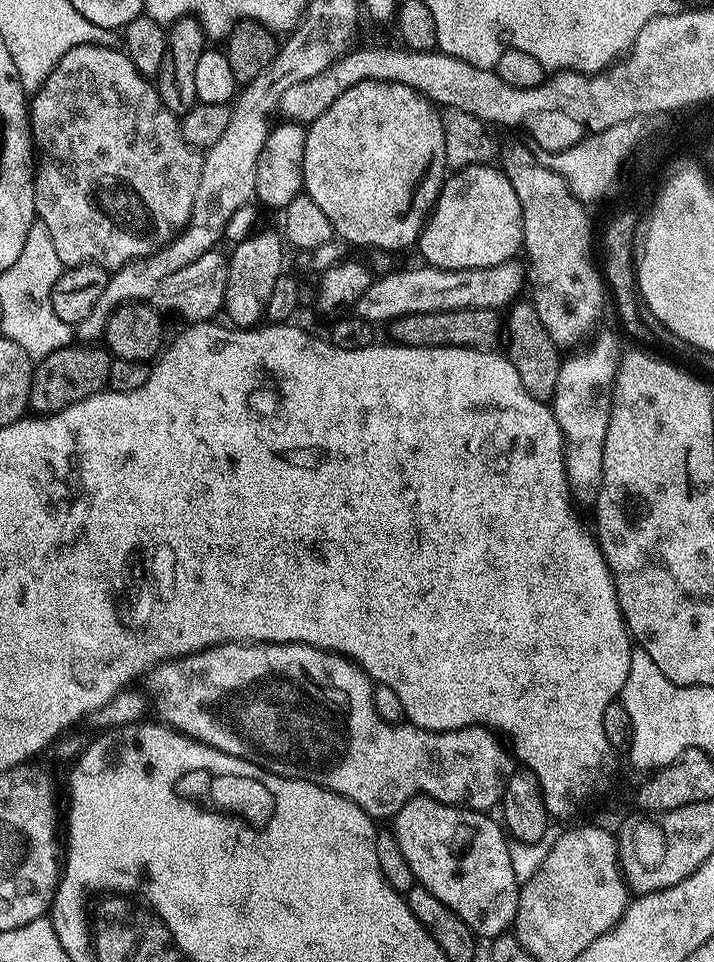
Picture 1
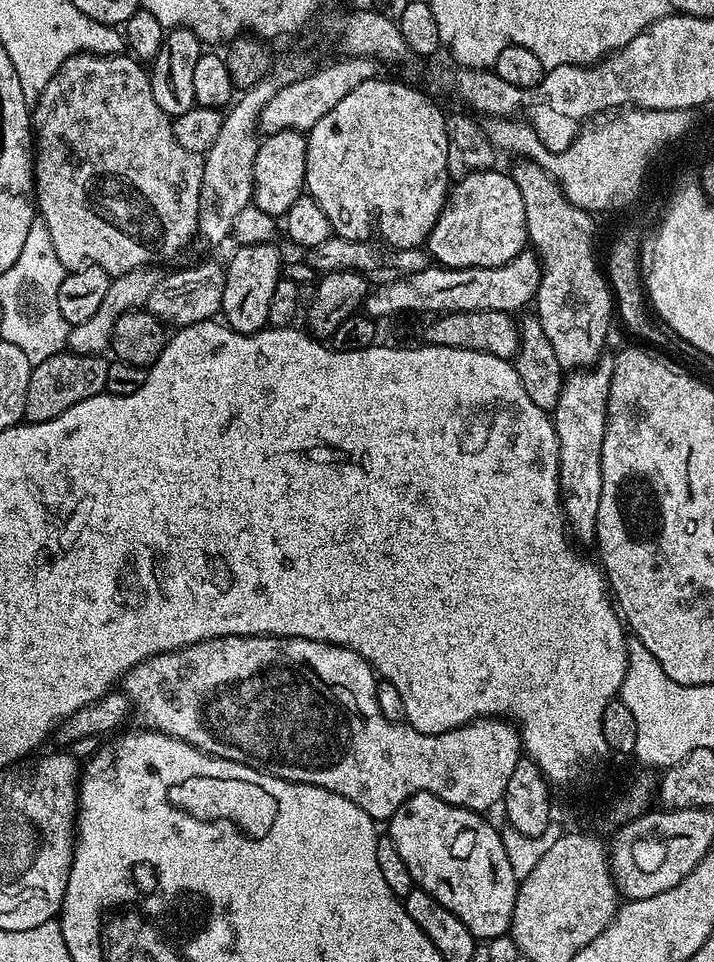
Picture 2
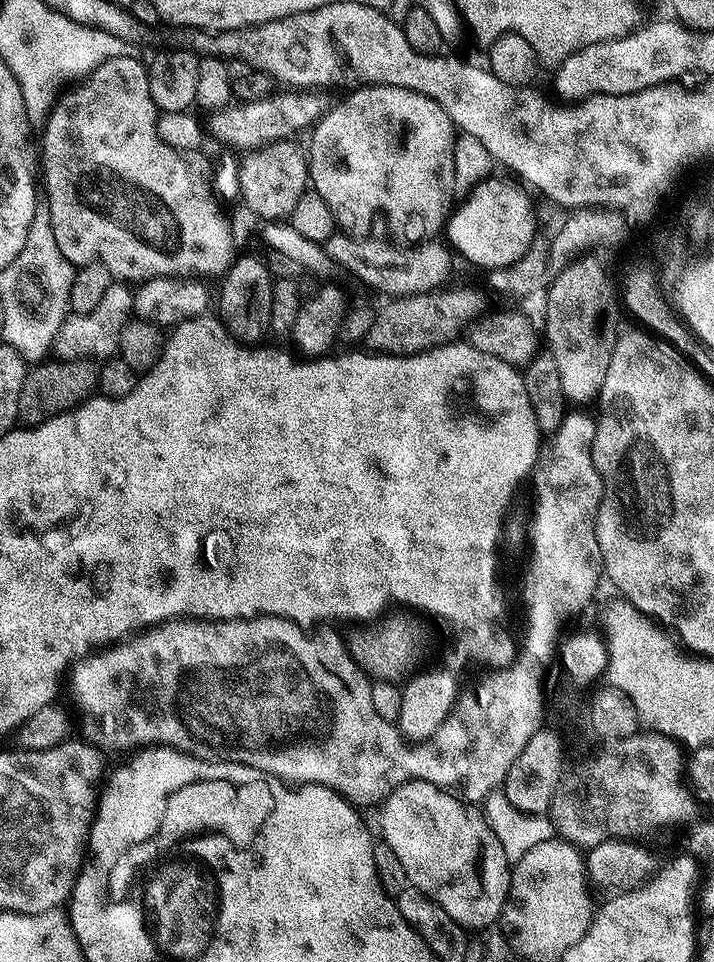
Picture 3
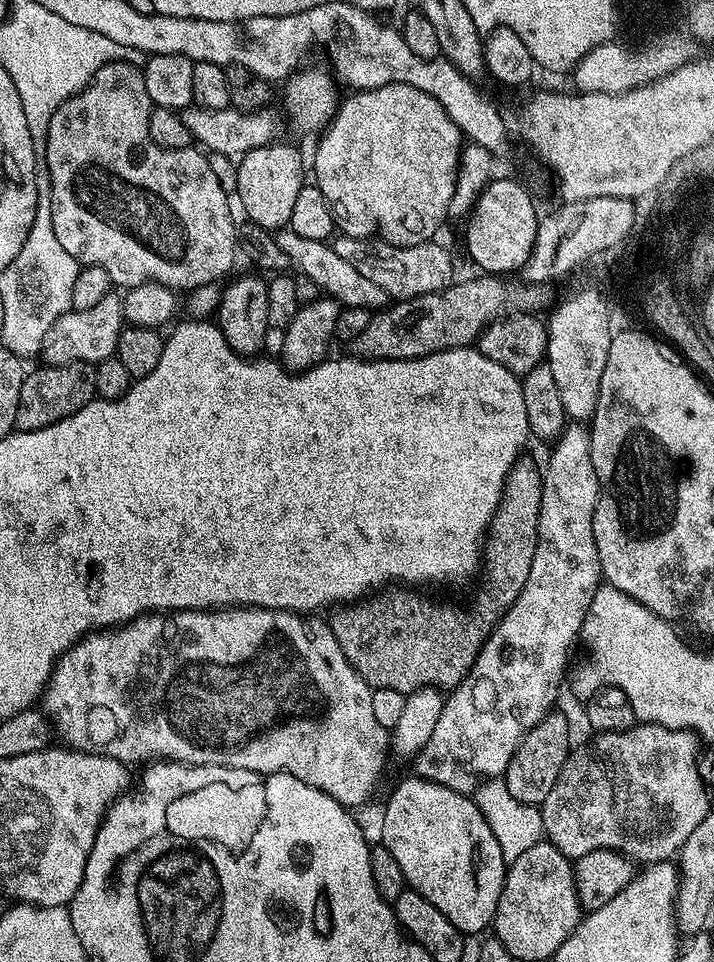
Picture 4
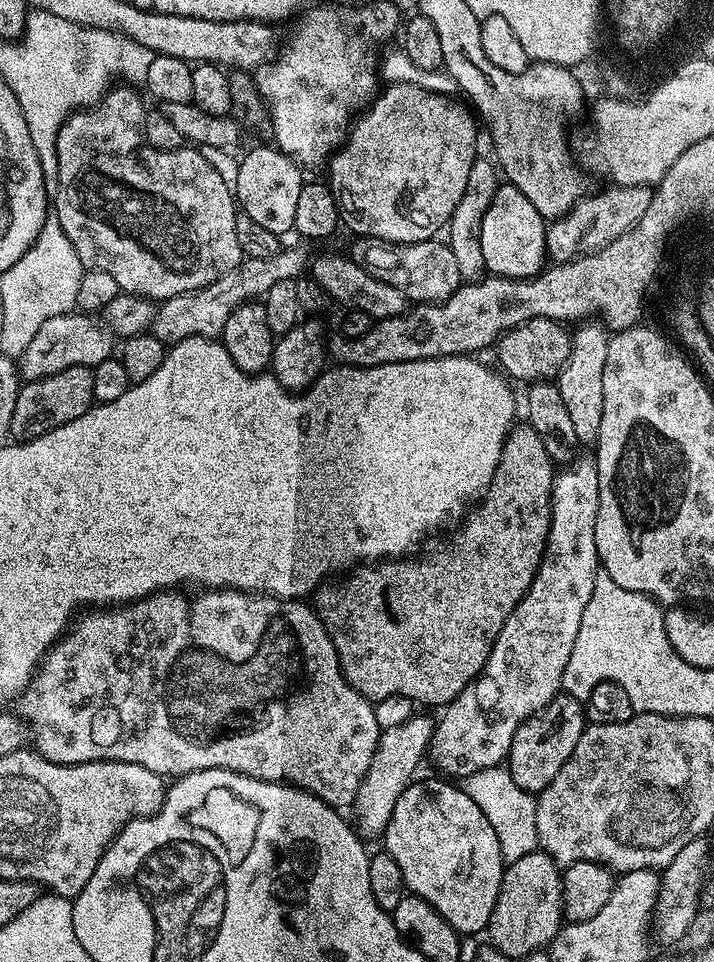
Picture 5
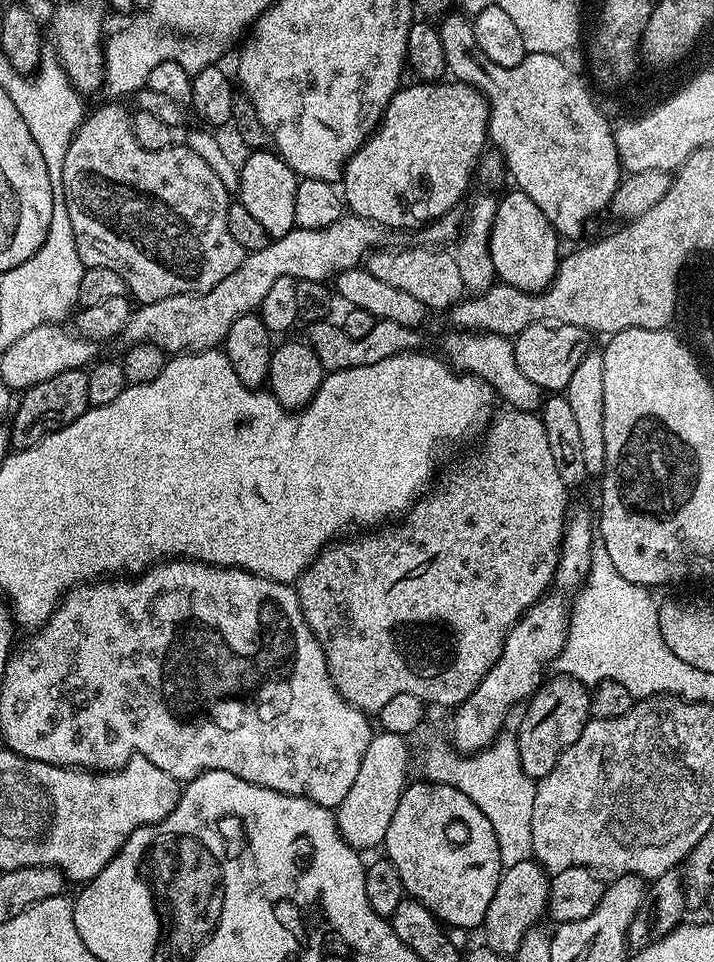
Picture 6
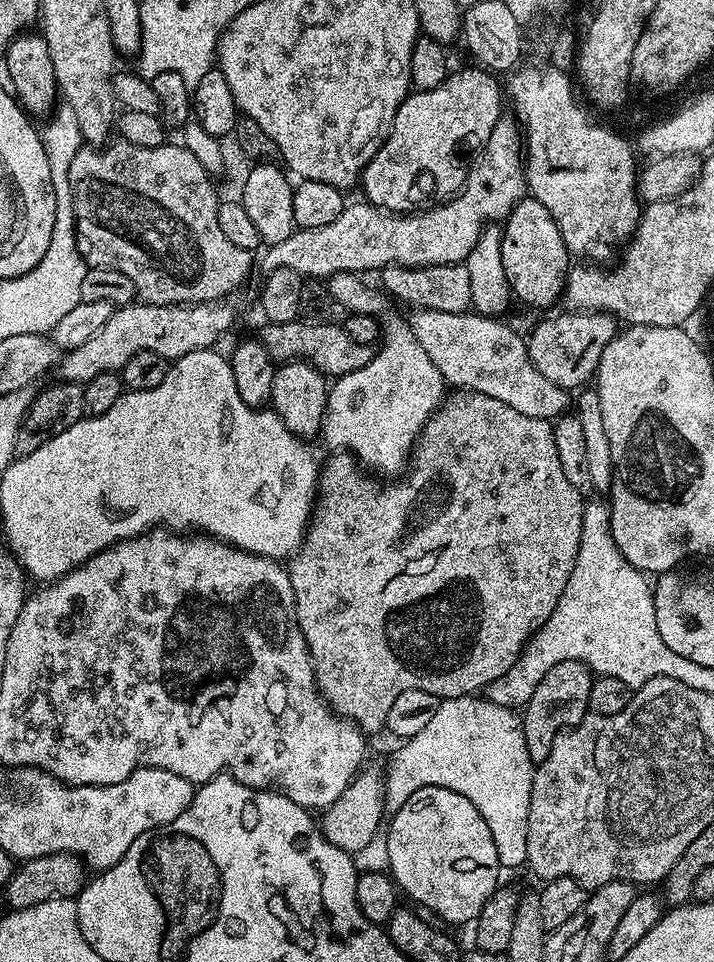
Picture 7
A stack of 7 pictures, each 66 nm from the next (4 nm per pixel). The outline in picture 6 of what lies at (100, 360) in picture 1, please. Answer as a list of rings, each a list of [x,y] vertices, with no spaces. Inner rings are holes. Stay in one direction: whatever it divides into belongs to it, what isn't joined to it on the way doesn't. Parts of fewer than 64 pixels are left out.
[[[84,368],[62,370],[62,374],[54,374],[54,378],[46,378],[46,382],[38,382],[38,386],[30,386],[19,393],[11,413],[10,444],[13,449],[29,448],[42,438],[70,426],[90,407],[90,382],[88,372]]]

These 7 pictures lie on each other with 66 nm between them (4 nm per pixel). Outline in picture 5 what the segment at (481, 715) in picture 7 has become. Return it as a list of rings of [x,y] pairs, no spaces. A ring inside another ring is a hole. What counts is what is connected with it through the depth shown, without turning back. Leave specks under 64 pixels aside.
[[[497,766],[475,772],[463,781],[462,787],[466,794],[470,794],[470,798],[474,798],[482,814],[486,814],[490,826],[494,826],[505,865],[518,862],[518,858],[526,858],[526,854],[537,851],[540,839],[536,825],[536,796],[522,790],[508,773],[507,767]]]

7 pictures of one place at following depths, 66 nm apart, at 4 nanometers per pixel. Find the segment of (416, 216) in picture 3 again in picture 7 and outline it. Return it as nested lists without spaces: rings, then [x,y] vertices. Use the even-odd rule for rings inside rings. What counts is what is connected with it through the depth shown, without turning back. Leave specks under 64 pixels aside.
[[[475,67],[449,71],[447,78],[434,86],[434,90],[409,91],[408,97],[394,114],[392,129],[388,131],[384,145],[363,170],[363,199],[367,203],[386,212],[407,214],[431,208],[433,204],[442,204],[460,191],[472,169],[472,161],[490,138],[490,130],[494,130],[502,115],[502,84],[496,81],[499,79],[493,73],[483,67]]]

